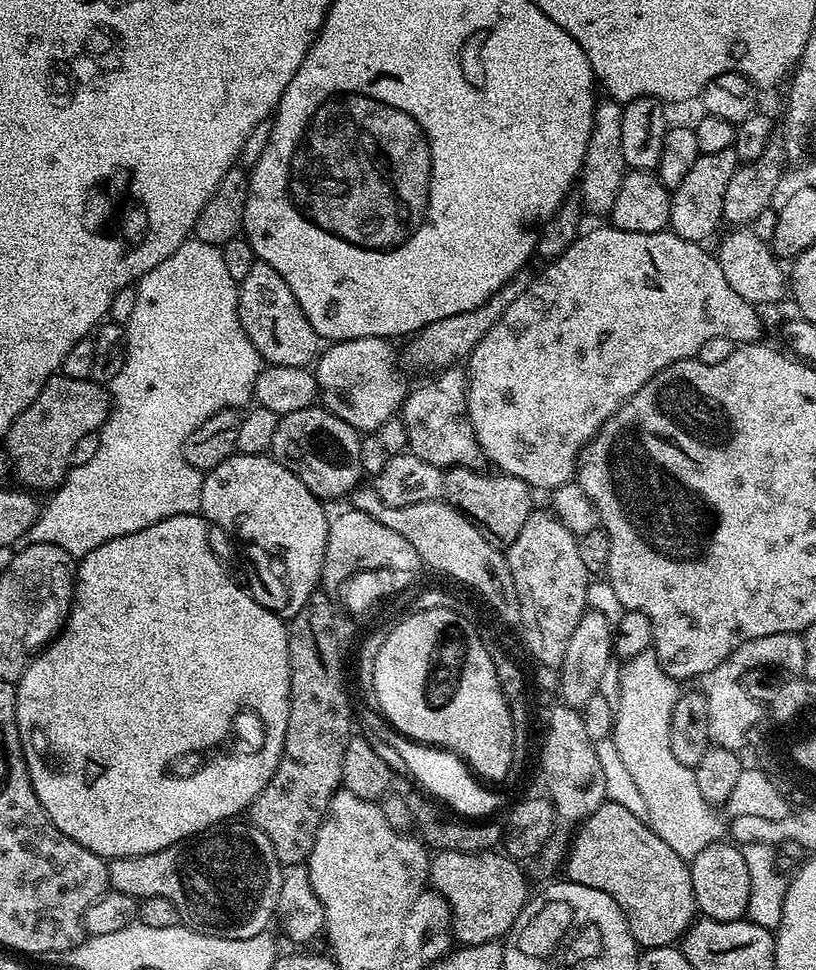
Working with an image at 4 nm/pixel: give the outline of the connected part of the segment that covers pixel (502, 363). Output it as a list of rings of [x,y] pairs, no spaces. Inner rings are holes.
[[[611,226],[596,228],[593,232],[580,234],[562,255],[547,265],[544,273],[533,275],[532,285],[512,303],[498,318],[497,324],[474,346],[474,350],[466,357],[468,373],[468,417],[472,429],[484,451],[485,457],[497,464],[499,471],[505,476],[522,478],[533,490],[545,488],[551,490],[569,483],[576,475],[576,463],[580,461],[580,452],[592,441],[596,432],[626,403],[635,392],[642,390],[654,374],[666,370],[679,360],[690,360],[699,357],[702,345],[709,338],[730,338],[737,346],[755,344],[761,339],[760,316],[757,305],[746,302],[742,294],[738,294],[726,282],[717,257],[707,252],[703,243],[694,240],[683,240],[671,230],[654,234],[634,234],[623,232]]]

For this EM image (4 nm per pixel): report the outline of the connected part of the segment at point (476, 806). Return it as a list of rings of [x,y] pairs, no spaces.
[[[364,708],[357,711],[356,724],[359,731],[370,737],[379,745],[390,746],[400,758],[411,776],[422,786],[433,799],[448,807],[453,813],[465,819],[480,820],[488,818],[492,812],[505,807],[504,798],[498,792],[492,792],[483,781],[480,781],[471,768],[457,754],[447,749],[437,748],[413,742],[401,735],[395,727],[377,709]]]

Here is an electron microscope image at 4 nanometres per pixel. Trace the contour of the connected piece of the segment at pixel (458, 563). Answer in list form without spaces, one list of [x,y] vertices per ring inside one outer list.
[[[357,487],[351,493],[351,507],[362,514],[370,514],[382,526],[402,534],[414,550],[418,550],[421,565],[433,568],[468,588],[473,588],[480,596],[488,599],[488,604],[508,624],[515,625],[520,618],[520,607],[514,590],[514,578],[508,565],[507,555],[496,548],[474,525],[460,513],[457,508],[451,508],[443,499],[430,502],[414,502],[414,506],[386,506],[382,498],[378,498],[375,487]]]

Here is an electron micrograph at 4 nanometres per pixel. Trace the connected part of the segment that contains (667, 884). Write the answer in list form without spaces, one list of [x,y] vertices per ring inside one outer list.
[[[608,800],[575,829],[566,853],[567,879],[594,886],[618,902],[641,949],[673,947],[697,919],[692,869],[645,821]]]

